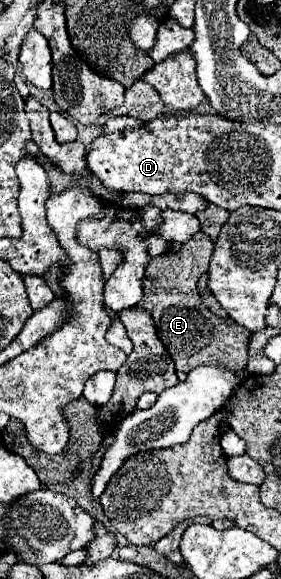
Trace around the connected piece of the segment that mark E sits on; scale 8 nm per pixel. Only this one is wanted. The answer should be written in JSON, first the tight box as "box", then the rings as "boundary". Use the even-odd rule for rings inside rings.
{"box":[137,232,251,380],"boundary":[[[197,232],[193,234],[193,238],[181,244],[179,254],[165,252],[161,256],[155,256],[143,280],[143,298],[137,304],[151,314],[157,336],[163,340],[165,350],[175,362],[179,380],[185,380],[187,372],[201,364],[223,366],[229,370],[239,370],[247,364],[247,346],[251,336],[249,330],[245,330],[231,318],[215,316],[205,304],[201,304],[197,280],[209,270],[211,250],[213,240],[207,234]]]}

